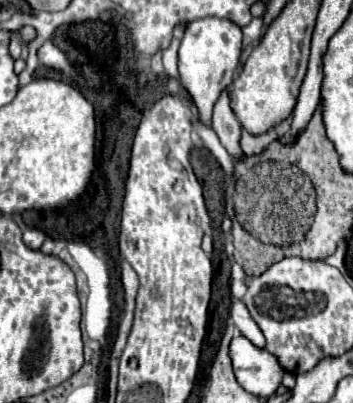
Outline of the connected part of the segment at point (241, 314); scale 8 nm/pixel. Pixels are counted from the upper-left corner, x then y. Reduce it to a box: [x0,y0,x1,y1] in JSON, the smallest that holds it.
[230,300,266,348]

